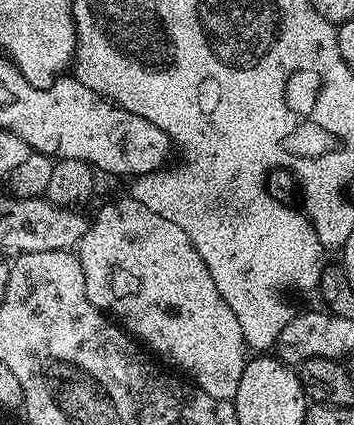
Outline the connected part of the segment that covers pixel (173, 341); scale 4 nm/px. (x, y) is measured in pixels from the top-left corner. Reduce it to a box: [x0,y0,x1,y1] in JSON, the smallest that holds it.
[77,199,245,402]

